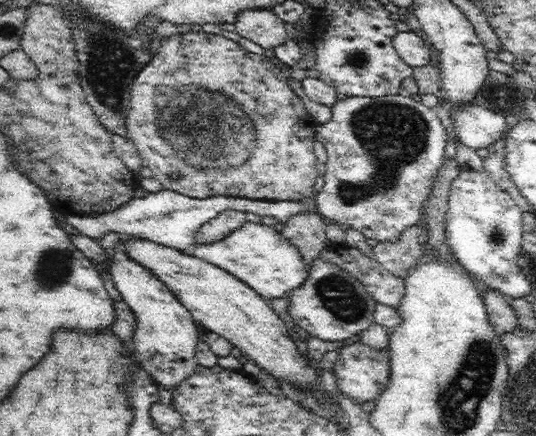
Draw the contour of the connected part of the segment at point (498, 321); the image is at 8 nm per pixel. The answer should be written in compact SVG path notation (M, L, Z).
M496 289L483 292L484 307L488 313L488 323L494 327L494 333L501 336L502 333L514 330L516 325L515 310L506 301L506 296Z

